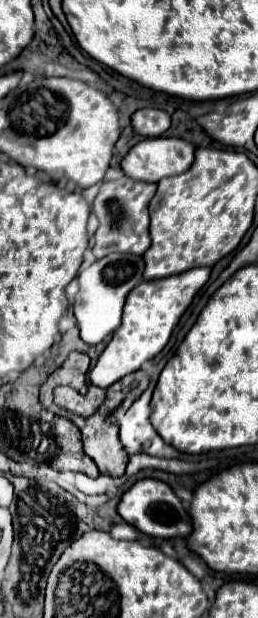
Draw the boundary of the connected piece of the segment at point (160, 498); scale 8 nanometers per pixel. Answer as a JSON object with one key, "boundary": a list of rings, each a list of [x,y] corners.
{"boundary":[[[156,479],[136,481],[122,495],[116,511],[126,523],[130,523],[132,527],[136,527],[138,531],[142,531],[144,535],[150,535],[150,537],[160,537],[160,539],[186,537],[192,531],[190,515],[186,513],[186,507],[182,505],[182,501],[174,495],[174,491],[166,483],[156,481]]]}

